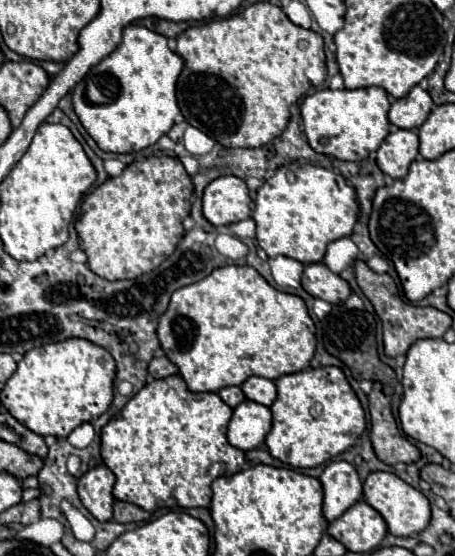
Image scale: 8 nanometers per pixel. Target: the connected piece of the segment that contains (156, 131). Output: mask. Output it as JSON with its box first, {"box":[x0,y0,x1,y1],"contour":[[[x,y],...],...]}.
{"box":[73,25,183,153],"contour":[[[139,25],[123,29],[121,45],[95,65],[73,89],[73,107],[95,143],[107,153],[135,153],[157,143],[179,113],[175,83],[183,59],[167,47],[167,39]]]}

